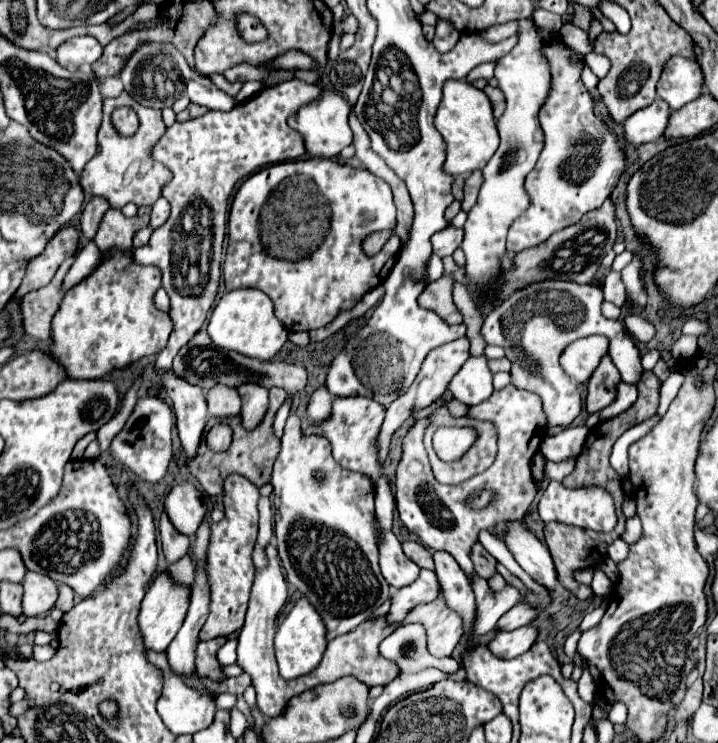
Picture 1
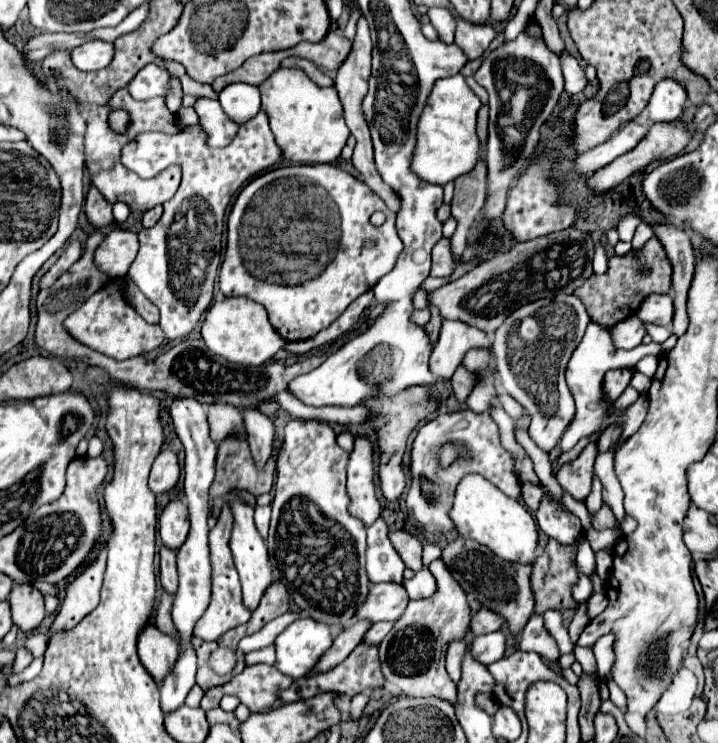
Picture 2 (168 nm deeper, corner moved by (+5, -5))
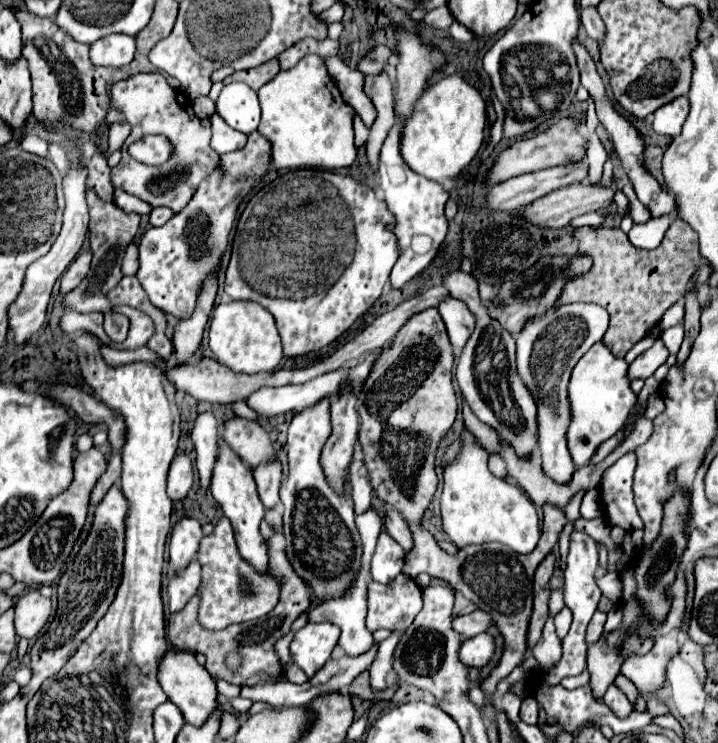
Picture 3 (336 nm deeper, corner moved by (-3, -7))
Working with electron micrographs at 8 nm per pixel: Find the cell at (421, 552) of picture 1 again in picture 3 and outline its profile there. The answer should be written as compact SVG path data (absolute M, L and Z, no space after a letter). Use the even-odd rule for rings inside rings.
M388 509L386 511L386 531L390 533L390 537L400 543L400 547L404 551L410 551L414 547L414 539L412 539L412 531L408 527L408 523L394 511L394 509Z

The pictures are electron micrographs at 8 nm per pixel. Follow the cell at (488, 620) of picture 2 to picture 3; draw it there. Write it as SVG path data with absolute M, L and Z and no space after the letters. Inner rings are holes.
M476 609L474 613L470 615L464 615L464 617L456 617L454 619L454 627L456 631L460 631L460 635L464 637L474 637L474 635L480 635L484 631L488 631L488 627L492 625L492 617L486 615L484 611Z

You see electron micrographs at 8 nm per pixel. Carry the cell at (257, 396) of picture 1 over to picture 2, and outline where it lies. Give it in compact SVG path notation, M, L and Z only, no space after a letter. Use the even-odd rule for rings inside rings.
M256 409L244 413L244 425L248 433L248 445L258 469L264 469L268 459L272 457L272 443L274 443L274 425L272 421Z

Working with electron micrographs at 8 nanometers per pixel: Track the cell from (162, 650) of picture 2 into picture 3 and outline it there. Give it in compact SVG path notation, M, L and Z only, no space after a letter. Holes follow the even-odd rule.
M166 651L158 659L158 683L162 691L168 695L168 699L180 707L180 711L184 713L184 719L192 725L204 723L208 711L216 709L216 683L188 651Z

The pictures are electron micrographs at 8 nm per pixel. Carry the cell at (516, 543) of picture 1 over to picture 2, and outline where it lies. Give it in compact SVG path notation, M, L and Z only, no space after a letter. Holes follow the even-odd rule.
M464 475L462 481L456 487L456 499L454 505L450 509L450 519L456 525L456 531L462 539L474 539L486 547L490 547L496 555L504 557L506 561L512 563L534 563L536 555L534 549L538 545L538 525L534 521L534 517L530 515L530 511L524 507L524 503L520 503L518 499L506 497L496 485L492 485L486 477L480 475Z

